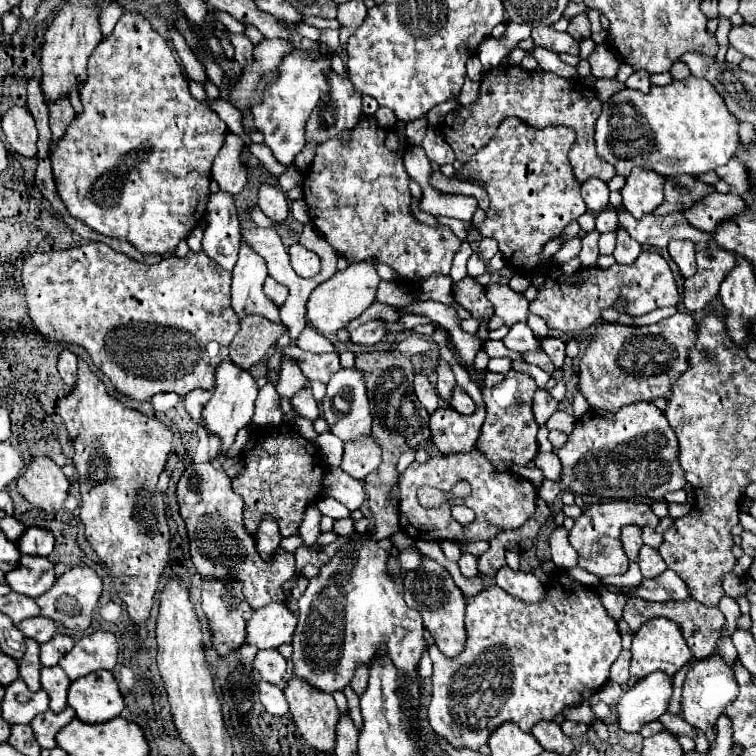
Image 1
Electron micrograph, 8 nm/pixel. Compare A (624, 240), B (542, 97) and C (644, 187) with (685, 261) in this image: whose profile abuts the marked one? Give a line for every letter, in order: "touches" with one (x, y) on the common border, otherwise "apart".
A: apart
B: apart
C: apart

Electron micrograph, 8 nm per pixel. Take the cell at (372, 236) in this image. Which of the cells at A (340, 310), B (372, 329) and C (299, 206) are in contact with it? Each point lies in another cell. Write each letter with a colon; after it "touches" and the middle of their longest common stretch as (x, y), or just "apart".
A: touches (363, 260)
B: apart
C: touches (307, 208)

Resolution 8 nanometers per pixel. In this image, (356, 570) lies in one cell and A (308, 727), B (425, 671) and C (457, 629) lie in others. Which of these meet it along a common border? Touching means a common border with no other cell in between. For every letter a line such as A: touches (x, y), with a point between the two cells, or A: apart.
A: touches (311, 686)
B: touches (420, 659)
C: touches (409, 605)

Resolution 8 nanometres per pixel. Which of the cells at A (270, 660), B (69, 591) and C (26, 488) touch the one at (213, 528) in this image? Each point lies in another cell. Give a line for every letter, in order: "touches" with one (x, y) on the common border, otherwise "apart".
A: apart
B: apart
C: apart

